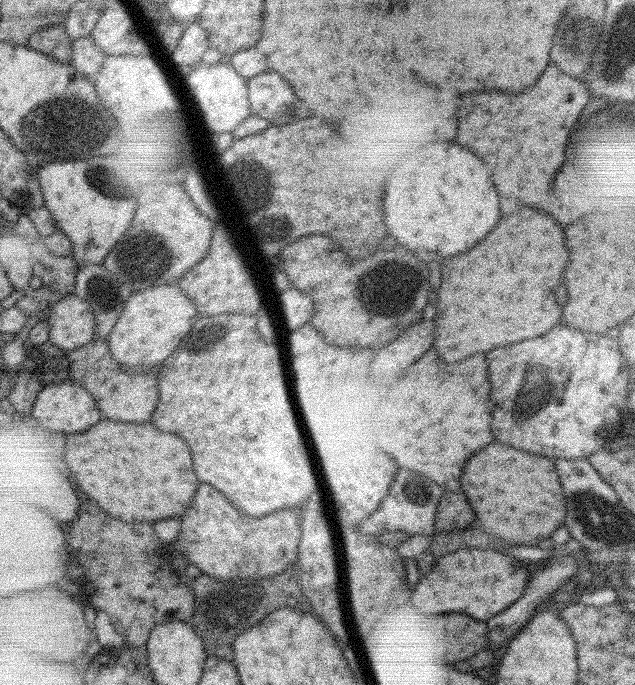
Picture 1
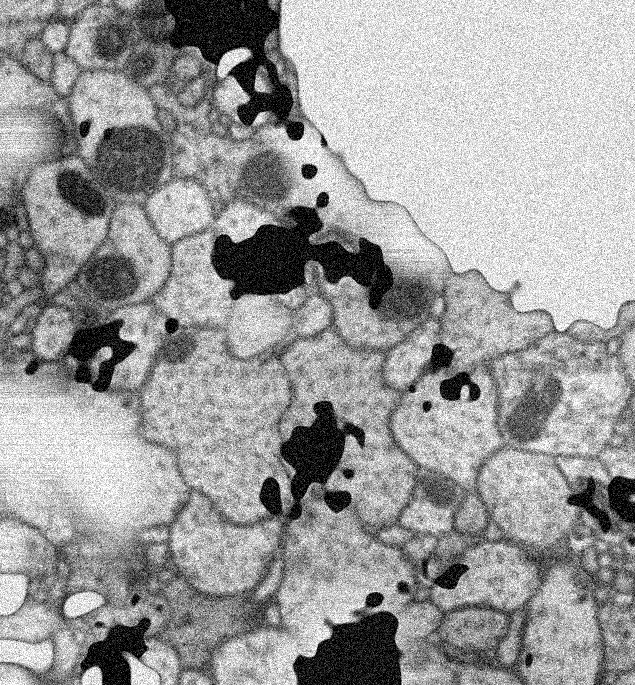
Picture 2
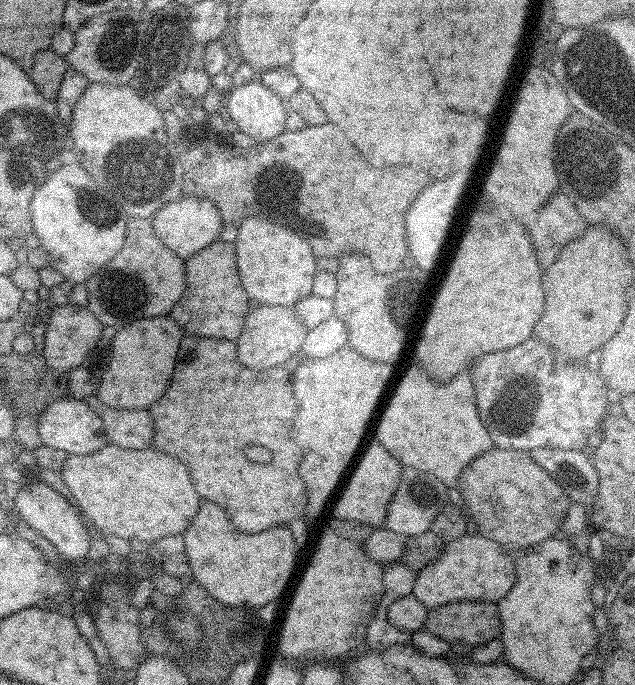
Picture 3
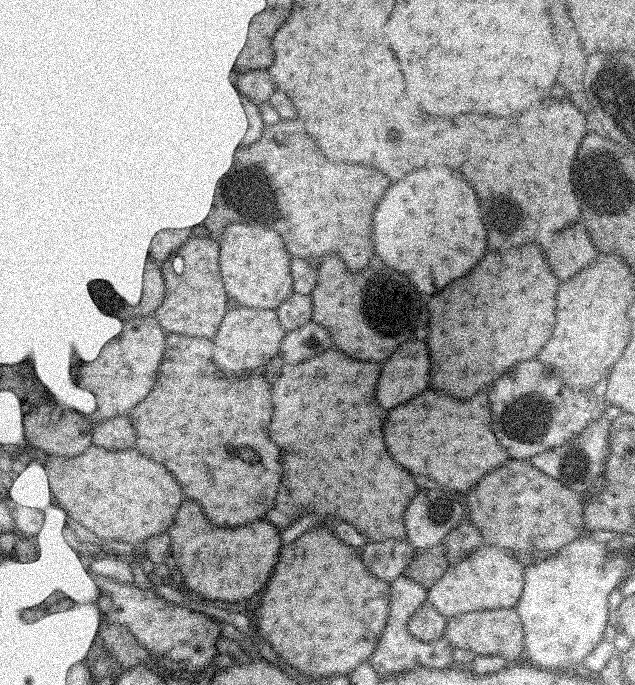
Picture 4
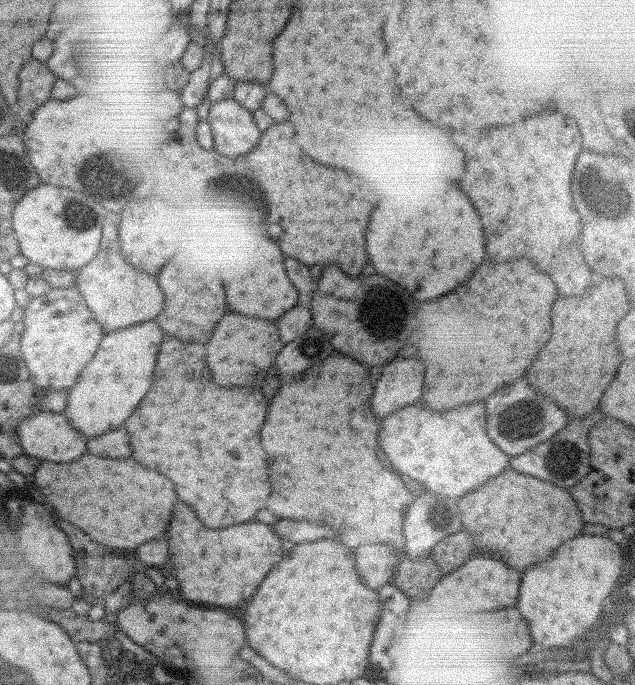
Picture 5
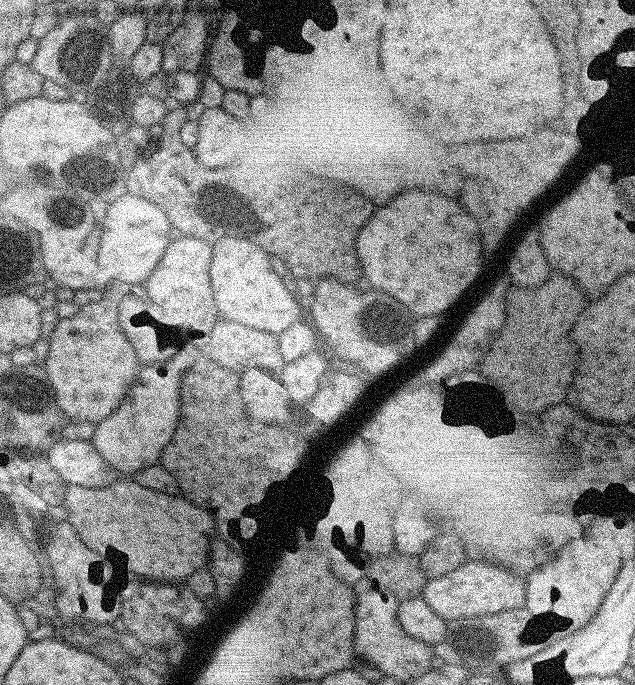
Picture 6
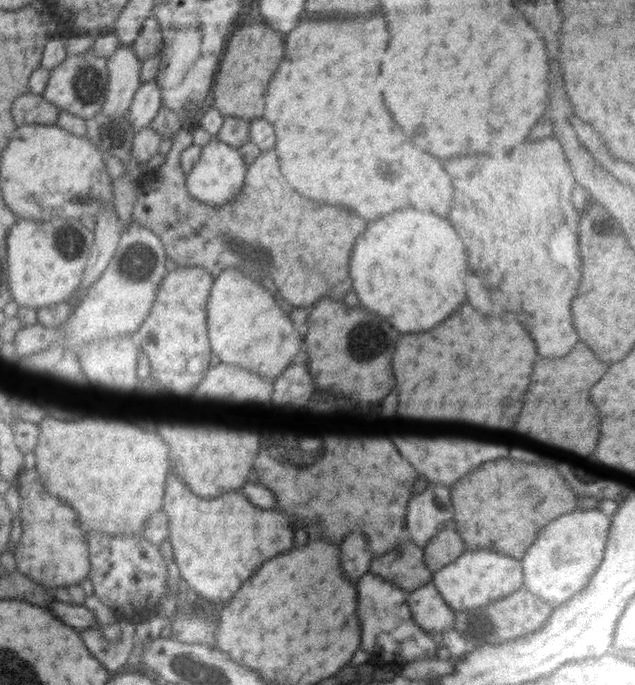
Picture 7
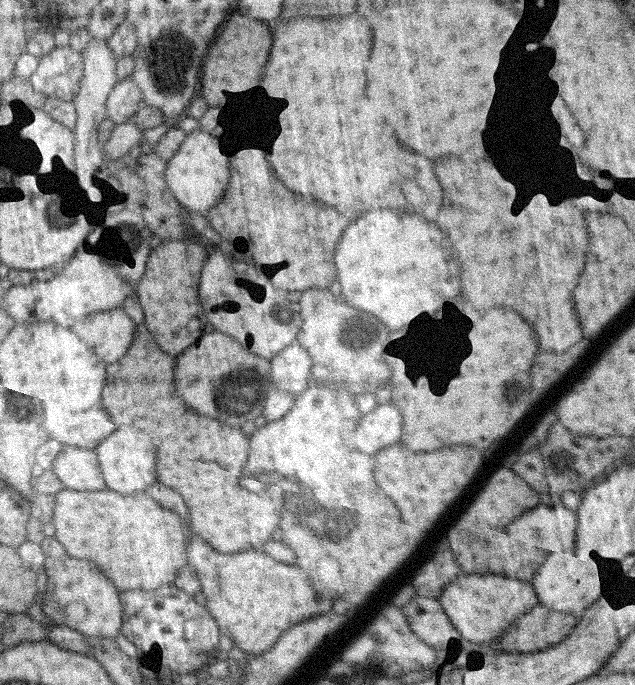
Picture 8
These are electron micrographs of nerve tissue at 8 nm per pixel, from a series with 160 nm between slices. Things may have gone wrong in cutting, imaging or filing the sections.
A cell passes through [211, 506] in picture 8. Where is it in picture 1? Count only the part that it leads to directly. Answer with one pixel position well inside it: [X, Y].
[237, 402]

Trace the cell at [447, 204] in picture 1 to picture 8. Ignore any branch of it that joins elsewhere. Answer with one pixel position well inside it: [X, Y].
[392, 263]

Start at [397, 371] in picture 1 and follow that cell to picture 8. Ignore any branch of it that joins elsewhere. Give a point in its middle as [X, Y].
[382, 427]

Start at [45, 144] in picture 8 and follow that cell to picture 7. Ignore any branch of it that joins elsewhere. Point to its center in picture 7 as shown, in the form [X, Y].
[43, 173]

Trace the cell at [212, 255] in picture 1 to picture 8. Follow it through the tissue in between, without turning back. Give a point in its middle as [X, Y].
[170, 296]

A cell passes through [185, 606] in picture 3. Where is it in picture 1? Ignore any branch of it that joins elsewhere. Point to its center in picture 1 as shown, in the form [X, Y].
[223, 610]

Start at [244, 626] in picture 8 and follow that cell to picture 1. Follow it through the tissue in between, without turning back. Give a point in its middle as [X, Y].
[222, 543]

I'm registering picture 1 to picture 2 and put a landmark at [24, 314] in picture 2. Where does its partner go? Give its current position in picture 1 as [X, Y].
[39, 309]

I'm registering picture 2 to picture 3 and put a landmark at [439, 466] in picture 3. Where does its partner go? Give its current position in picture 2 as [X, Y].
[456, 473]

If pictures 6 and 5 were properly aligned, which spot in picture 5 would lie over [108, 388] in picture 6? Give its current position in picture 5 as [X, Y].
[76, 368]

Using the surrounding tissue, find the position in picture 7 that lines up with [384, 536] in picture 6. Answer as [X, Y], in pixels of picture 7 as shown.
[400, 519]

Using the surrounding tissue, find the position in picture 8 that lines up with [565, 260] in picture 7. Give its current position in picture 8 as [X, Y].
[569, 238]

